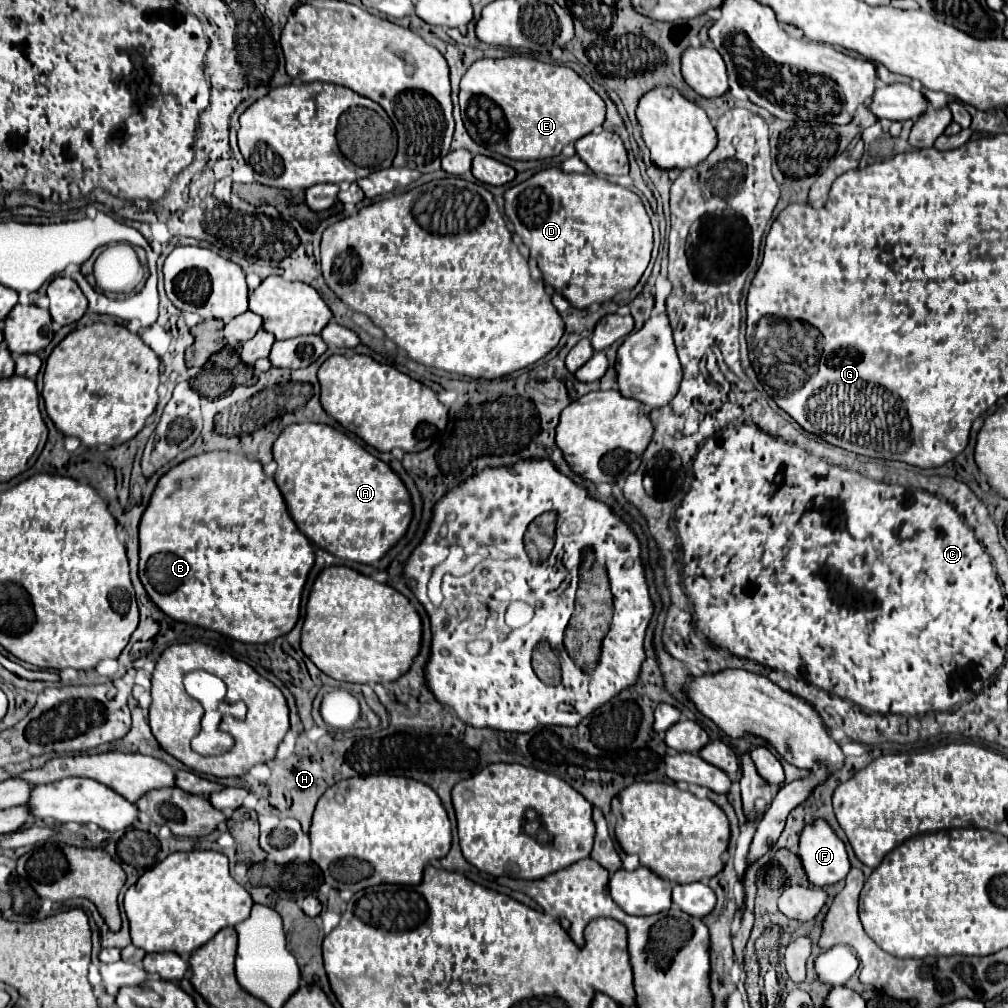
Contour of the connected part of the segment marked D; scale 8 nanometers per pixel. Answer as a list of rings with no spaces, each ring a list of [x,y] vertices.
[[[545,168],[505,192],[505,214],[513,222],[523,244],[529,248],[531,258],[537,260],[543,280],[575,308],[603,304],[623,290],[633,290],[651,258],[653,228],[641,198],[605,178],[591,174],[565,174],[559,168]]]

